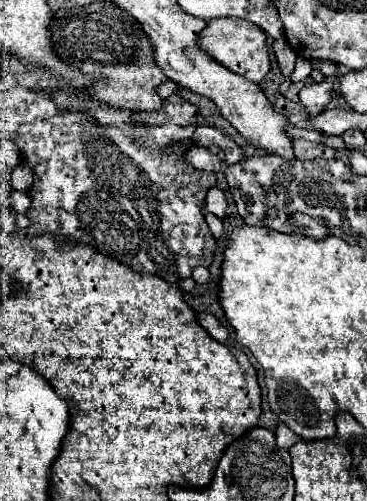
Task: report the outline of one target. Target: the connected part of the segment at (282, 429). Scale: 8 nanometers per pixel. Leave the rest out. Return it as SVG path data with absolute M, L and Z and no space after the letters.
M279 424L277 428L275 428L275 436L277 436L277 444L281 446L281 448L291 448L297 440L299 440L299 436L291 430L291 428L287 428L285 424Z

